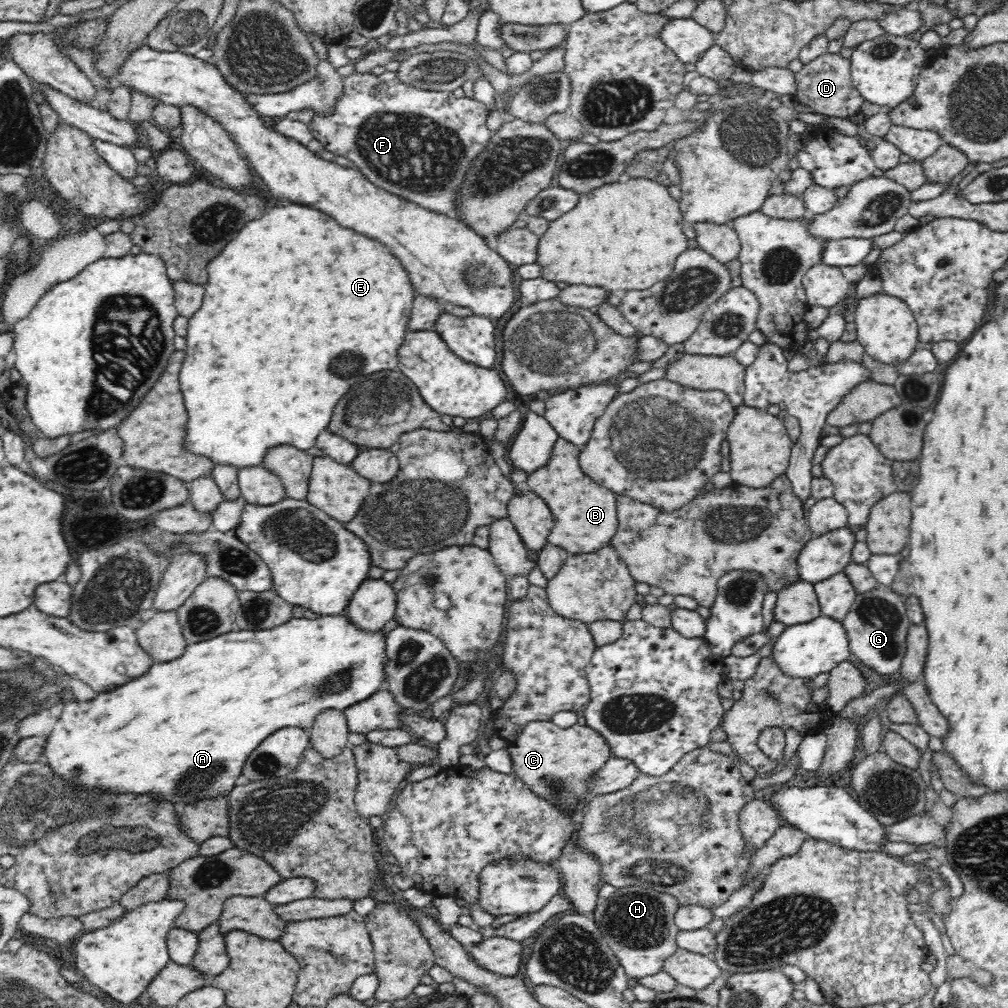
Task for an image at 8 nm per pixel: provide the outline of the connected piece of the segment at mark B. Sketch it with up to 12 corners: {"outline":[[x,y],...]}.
{"outline":[[558,438],[526,488],[554,514],[547,542],[592,554],[616,534],[616,498]]}

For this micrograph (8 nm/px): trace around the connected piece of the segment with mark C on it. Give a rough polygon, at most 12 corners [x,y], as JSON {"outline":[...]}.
{"outline":[[532,721],[506,749],[532,792],[578,814],[611,757],[588,725]]}

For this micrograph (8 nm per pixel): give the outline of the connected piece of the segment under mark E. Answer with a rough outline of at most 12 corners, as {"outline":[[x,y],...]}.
{"outline":[[279,204],[208,263],[184,446],[307,451],[414,302],[386,246]]}

